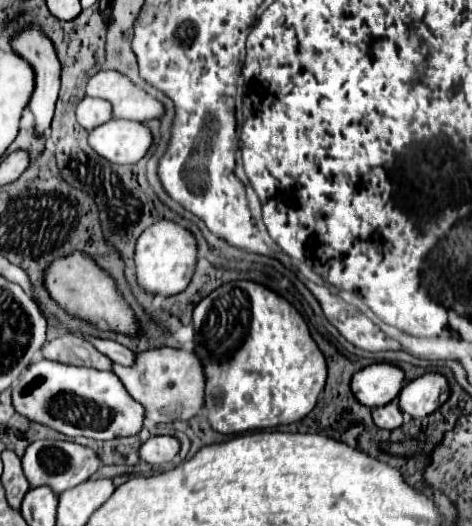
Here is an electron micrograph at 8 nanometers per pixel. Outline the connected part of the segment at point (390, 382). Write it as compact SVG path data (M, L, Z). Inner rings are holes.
M372 363L352 377L352 391L366 407L388 405L402 389L404 371L392 363Z

